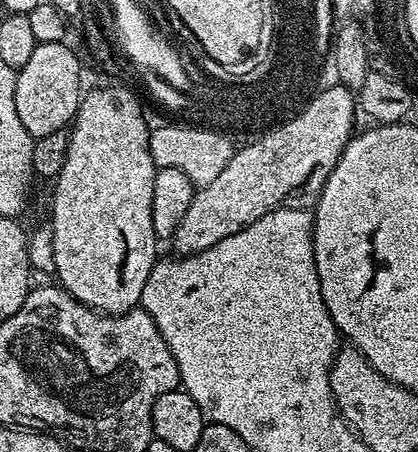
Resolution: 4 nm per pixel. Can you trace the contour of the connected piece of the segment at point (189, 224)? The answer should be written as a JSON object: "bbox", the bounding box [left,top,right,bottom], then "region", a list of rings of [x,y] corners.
{"bbox":[170,87,358,257],"region":[[[328,87],[301,115],[293,117],[289,123],[282,127],[275,126],[269,135],[261,137],[257,143],[252,143],[249,147],[244,147],[233,154],[231,161],[210,181],[205,187],[199,188],[193,194],[190,201],[190,209],[186,209],[186,217],[182,217],[182,225],[172,234],[170,246],[176,250],[175,254],[180,257],[189,255],[199,255],[202,251],[208,251],[218,241],[238,233],[246,225],[258,221],[269,211],[275,211],[281,206],[280,203],[291,191],[296,191],[315,171],[323,172],[336,166],[340,160],[340,154],[344,151],[344,146],[354,134],[352,122],[358,116],[358,103],[344,87]]]}

